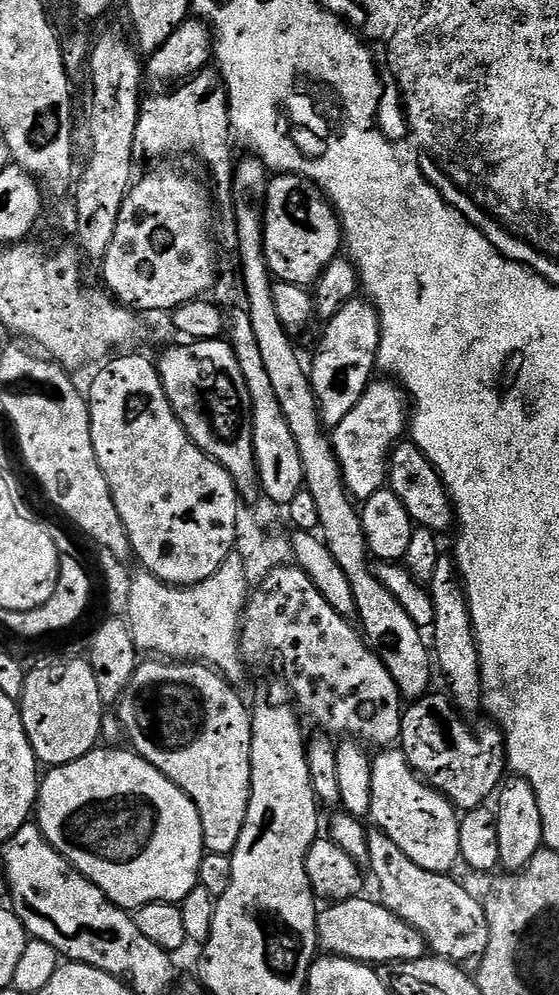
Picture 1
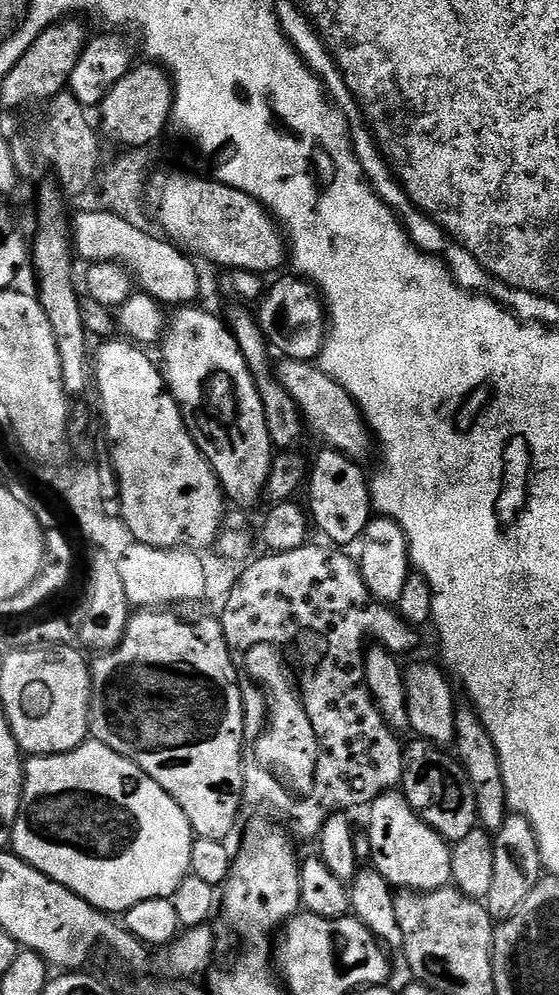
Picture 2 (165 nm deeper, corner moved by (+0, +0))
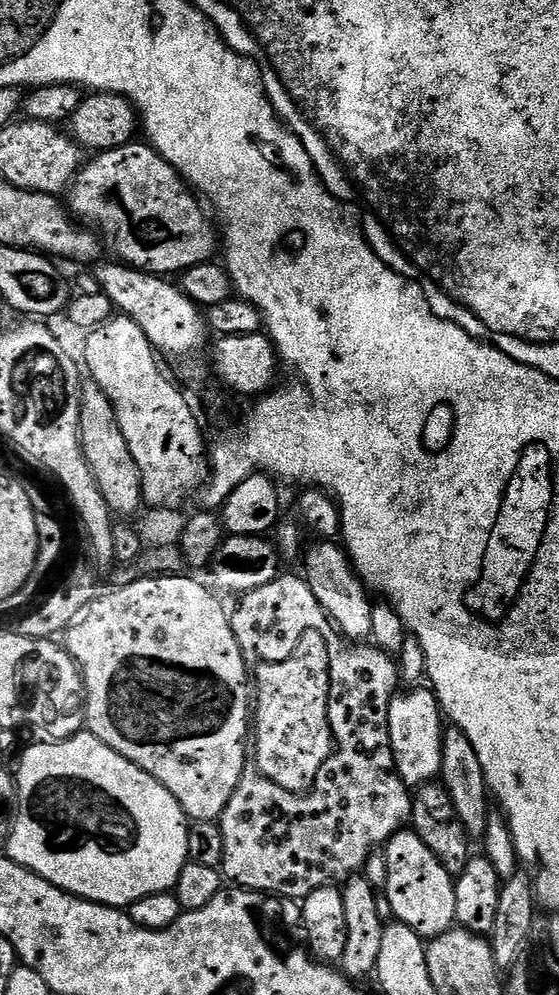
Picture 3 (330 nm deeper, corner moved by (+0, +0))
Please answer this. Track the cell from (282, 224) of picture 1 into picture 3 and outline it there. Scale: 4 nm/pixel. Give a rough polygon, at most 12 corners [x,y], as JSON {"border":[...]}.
{"border":[[147,142],[67,196],[112,256],[167,277],[217,255],[201,197]]}

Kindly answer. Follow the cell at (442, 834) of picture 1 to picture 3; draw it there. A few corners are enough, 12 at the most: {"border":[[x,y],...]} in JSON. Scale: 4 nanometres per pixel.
{"border":[[411,830],[389,838],[384,892],[422,938],[456,924],[454,877]]}

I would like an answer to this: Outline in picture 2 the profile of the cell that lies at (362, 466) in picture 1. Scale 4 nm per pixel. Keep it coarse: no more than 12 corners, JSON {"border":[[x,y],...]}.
{"border":[[320,450],[306,480],[310,520],[355,545],[374,509],[359,463]]}

